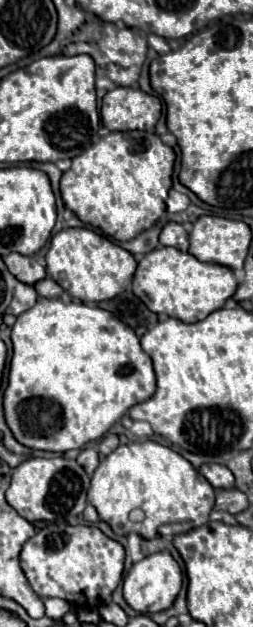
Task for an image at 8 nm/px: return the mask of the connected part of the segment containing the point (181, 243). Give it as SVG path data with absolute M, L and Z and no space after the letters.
M168 223L160 233L160 243L188 251L188 233L180 223Z

